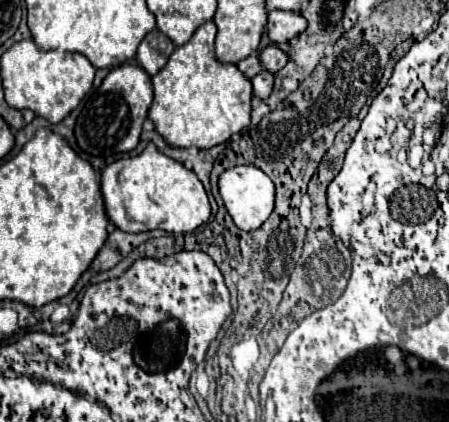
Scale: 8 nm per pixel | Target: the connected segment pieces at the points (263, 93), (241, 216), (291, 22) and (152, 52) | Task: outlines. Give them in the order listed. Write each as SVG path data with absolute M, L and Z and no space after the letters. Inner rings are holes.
M262 70L260 74L256 74L252 80L252 90L256 98L268 98L272 92L272 84L274 84L274 74Z
M234 166L220 174L218 190L228 214L240 230L256 230L274 210L274 182L256 166Z
M274 10L268 14L266 22L266 36L274 42L288 42L300 32L306 30L306 20L300 16L300 12L284 12L284 10Z
M152 30L150 34L146 34L146 38L140 42L138 52L136 52L136 60L140 62L140 66L154 76L156 72L160 72L168 60L168 56L172 54L174 44L170 42L168 36L164 36L160 30Z

